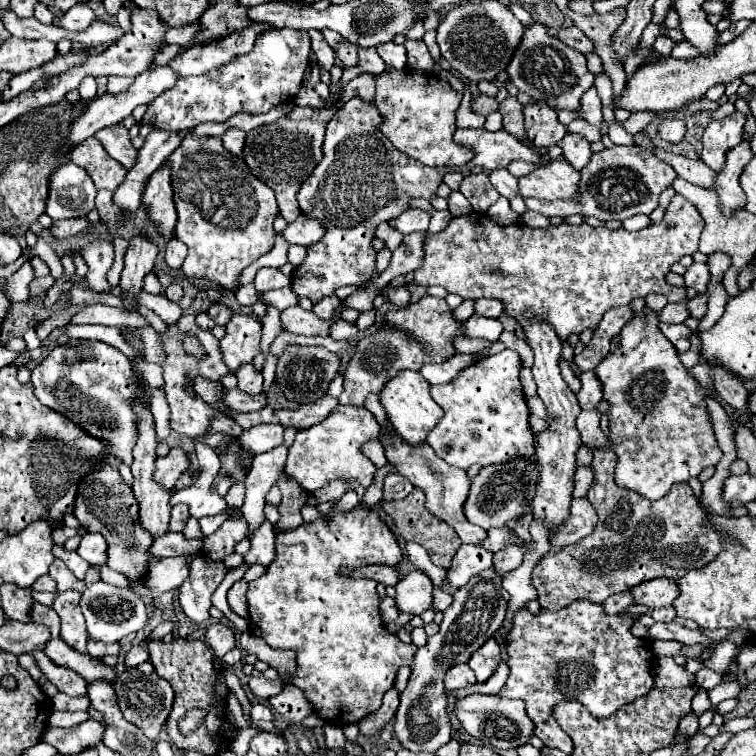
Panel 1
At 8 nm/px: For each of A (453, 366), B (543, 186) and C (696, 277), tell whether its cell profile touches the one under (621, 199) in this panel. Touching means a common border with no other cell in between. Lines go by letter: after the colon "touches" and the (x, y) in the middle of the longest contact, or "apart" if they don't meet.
A: apart
B: touches (561, 199)
C: apart

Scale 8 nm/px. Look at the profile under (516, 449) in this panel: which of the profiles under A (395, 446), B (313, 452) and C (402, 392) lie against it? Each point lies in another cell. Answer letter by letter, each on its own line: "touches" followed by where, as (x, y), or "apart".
A: touches (442, 457)
B: apart
C: touches (440, 407)

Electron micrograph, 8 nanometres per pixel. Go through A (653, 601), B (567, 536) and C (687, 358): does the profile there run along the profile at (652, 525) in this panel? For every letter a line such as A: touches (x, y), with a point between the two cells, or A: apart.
A: touches (650, 579)
B: touches (592, 530)
C: apart

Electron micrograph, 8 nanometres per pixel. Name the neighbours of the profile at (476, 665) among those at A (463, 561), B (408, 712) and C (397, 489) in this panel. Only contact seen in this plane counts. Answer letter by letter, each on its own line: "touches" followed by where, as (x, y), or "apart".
A: apart
B: touches (478, 648)
C: apart

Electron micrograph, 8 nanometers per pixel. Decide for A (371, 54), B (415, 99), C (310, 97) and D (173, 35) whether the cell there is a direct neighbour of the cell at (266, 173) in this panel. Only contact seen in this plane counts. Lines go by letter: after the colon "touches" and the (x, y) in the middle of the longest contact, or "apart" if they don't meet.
A: touches (356, 77)
B: touches (374, 88)
C: touches (311, 105)
D: apart

